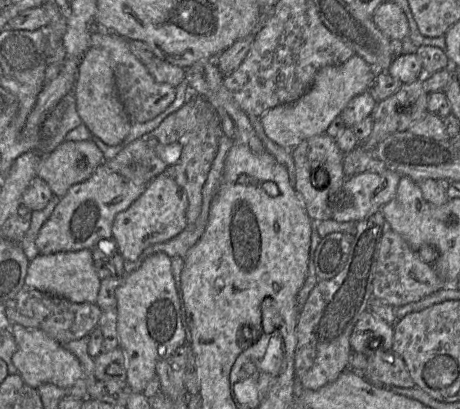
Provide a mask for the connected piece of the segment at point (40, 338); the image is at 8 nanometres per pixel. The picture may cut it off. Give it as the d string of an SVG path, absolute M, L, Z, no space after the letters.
M11 324L9 329L16 342L16 351L12 356L12 363L25 383L32 388L38 389L44 384L69 388L79 379L84 378L84 373L77 357L44 331L37 328L27 328L19 324Z

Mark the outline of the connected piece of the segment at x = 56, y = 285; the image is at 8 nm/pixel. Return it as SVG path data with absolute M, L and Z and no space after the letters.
M90 249L48 255L38 254L29 262L25 277L25 286L65 298L74 303L96 303L100 282Z

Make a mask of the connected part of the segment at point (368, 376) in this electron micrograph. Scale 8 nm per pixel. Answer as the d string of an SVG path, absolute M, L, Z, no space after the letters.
M378 341L370 343L375 345L374 352L367 356L367 367L363 377L372 385L386 385L400 388L413 388L415 383L410 376L403 358L396 352L383 350L378 347Z

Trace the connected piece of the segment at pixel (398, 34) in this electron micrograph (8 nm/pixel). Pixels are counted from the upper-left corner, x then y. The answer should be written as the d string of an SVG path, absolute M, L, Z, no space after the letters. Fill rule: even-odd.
M382 2L374 11L372 21L390 40L400 40L409 36L409 22L395 2Z

